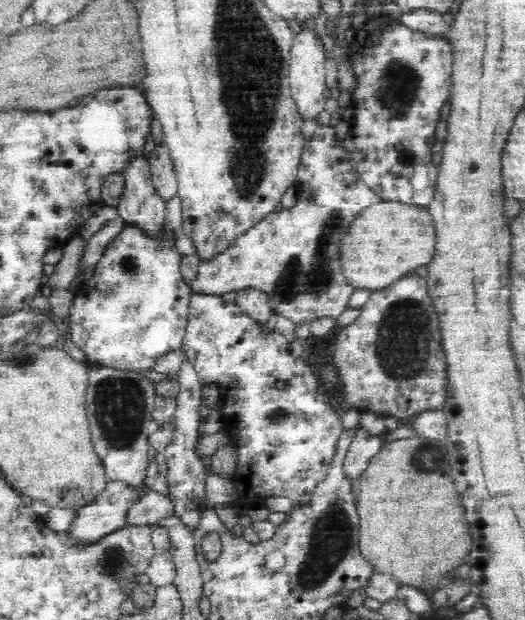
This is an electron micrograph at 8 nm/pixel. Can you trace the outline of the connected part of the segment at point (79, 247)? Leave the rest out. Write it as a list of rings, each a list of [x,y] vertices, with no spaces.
[[[80,233],[68,238],[67,245],[62,248],[62,260],[55,265],[54,273],[49,276],[48,286],[52,290],[71,290],[72,282],[80,276],[86,246],[88,240]]]

